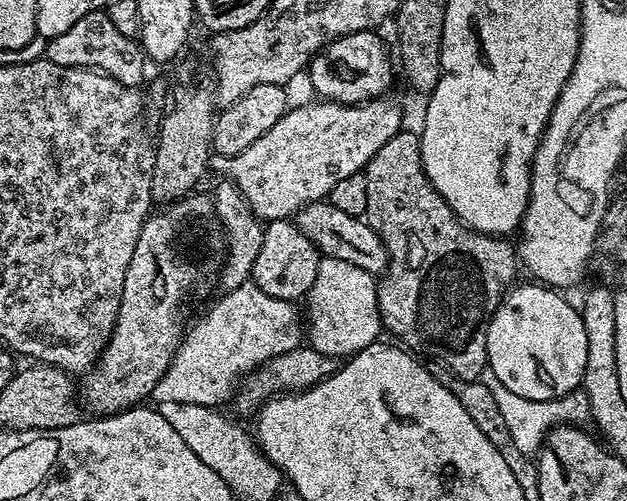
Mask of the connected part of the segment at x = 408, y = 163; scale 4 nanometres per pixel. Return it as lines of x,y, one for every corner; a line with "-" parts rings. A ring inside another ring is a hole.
407,132
393,135
393,139
389,139
377,155
373,155
365,170
369,183
369,207
365,219
387,248
387,271
377,281
379,320
382,328
386,332
388,329
402,348
420,358
432,357
440,361
444,370
455,373
461,379
478,381
487,369
489,323
503,302
504,293
516,280
515,268
520,268
520,258
510,240
478,233
459,220
425,175
419,133

